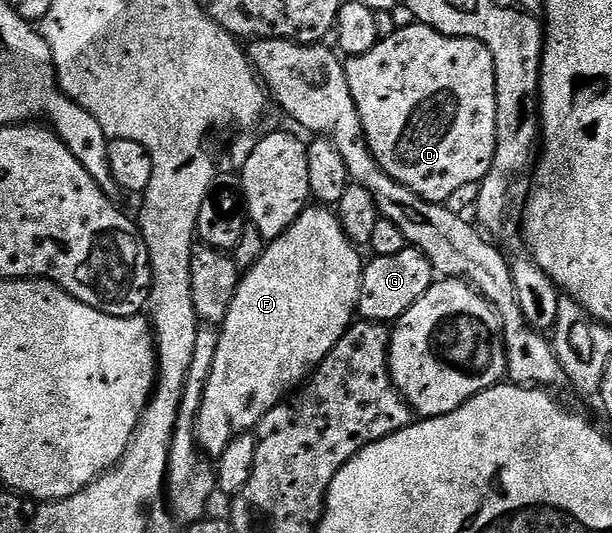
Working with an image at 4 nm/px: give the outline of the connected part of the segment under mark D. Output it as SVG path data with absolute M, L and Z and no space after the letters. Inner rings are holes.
M429 26L413 27L408 70L396 70L395 52L388 44L378 44L370 52L349 57L344 71L378 164L398 184L406 184L426 200L444 204L459 190L483 182L492 167L496 151L496 61L490 56L490 48L478 40L451 38Z

